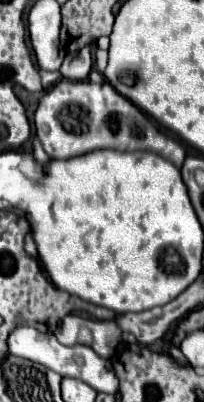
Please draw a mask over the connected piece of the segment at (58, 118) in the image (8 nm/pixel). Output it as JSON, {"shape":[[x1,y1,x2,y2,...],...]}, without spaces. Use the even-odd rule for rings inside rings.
{"shape":[[60,80,52,90,44,92,38,102,34,114,36,136,40,138,46,154,50,158,72,158,100,148,114,148,114,150,150,150,158,152,168,158,174,166,182,166,186,158,186,150,174,138,162,134,152,120,138,110,128,98,118,94,108,82,94,84,94,82,72,82],[114,130,130,130,130,132,114,132]]}

